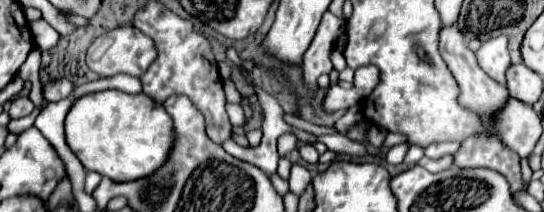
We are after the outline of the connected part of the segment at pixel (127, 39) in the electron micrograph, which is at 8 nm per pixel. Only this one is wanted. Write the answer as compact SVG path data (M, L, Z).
M126 26L126 28L114 28L102 36L98 36L92 46L88 48L86 64L90 70L94 70L98 76L116 76L116 74L130 74L130 76L142 76L146 68L154 62L156 48L154 42L144 36L140 30Z

